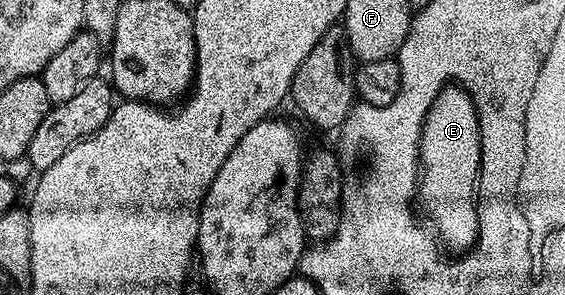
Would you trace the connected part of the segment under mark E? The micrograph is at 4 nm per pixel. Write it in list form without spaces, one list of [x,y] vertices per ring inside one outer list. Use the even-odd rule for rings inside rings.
[[[447,86],[432,102],[418,143],[421,165],[416,200],[434,223],[437,239],[461,254],[478,241],[478,172],[482,169],[482,139],[478,115],[470,95],[461,86]]]

